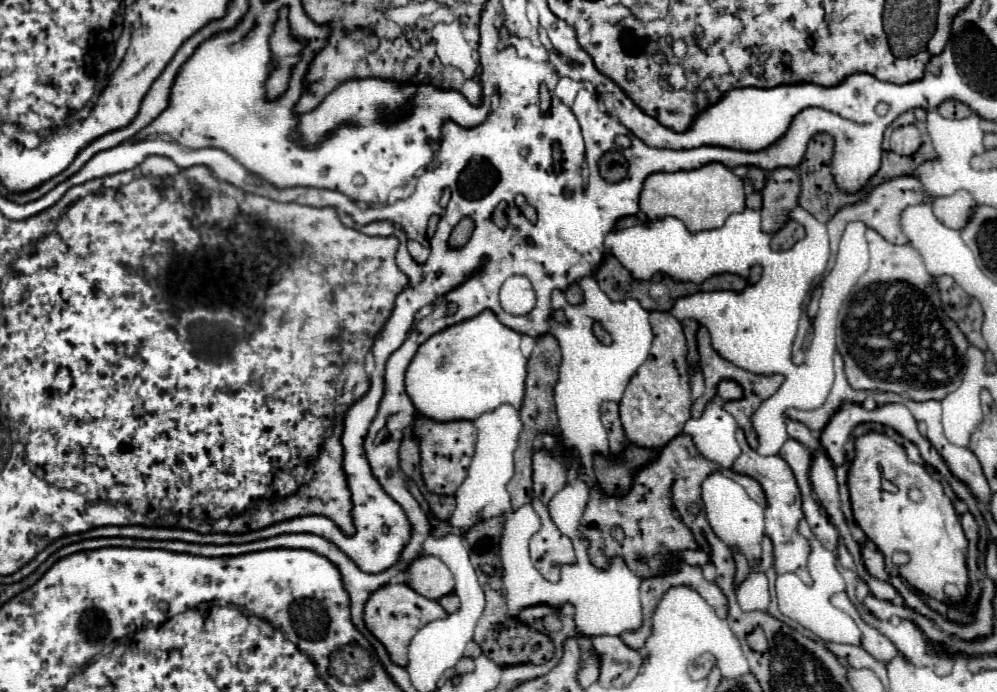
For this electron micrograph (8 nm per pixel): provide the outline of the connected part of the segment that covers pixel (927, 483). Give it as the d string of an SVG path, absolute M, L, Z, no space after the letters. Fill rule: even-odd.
M868 432L860 438L856 438L856 448L854 448L856 456L848 468L848 492L850 492L850 502L852 502L852 512L854 512L854 520L856 524L864 530L864 534L876 544L876 548L884 554L886 558L886 566L890 572L902 576L908 584L912 584L916 590L928 594L930 598L936 598L940 602L948 602L946 594L944 594L944 584L956 584L960 588L962 594L966 594L966 586L968 586L968 570L966 570L966 546L968 540L962 532L960 520L954 512L952 500L944 494L944 488L938 480L934 480L926 468L922 464L910 462L902 450L902 446L898 446L892 438L888 438L886 434L878 434L878 432ZM882 468L888 476L888 480L892 484L898 486L898 494L890 494L886 490L880 488L880 476L882 476ZM910 488L918 488L924 496L922 502L912 502L908 498ZM894 552L906 552L910 554L910 562L896 566L892 564L892 554Z

